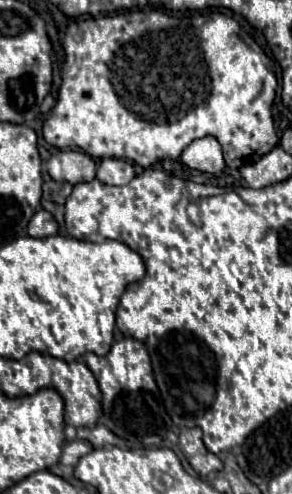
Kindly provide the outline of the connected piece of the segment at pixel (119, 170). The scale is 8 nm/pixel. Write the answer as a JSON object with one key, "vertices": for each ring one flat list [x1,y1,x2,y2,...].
{"vertices":[[103,158,97,166,97,180,103,184,123,186,135,178,135,168,131,162,117,160,117,158]]}

